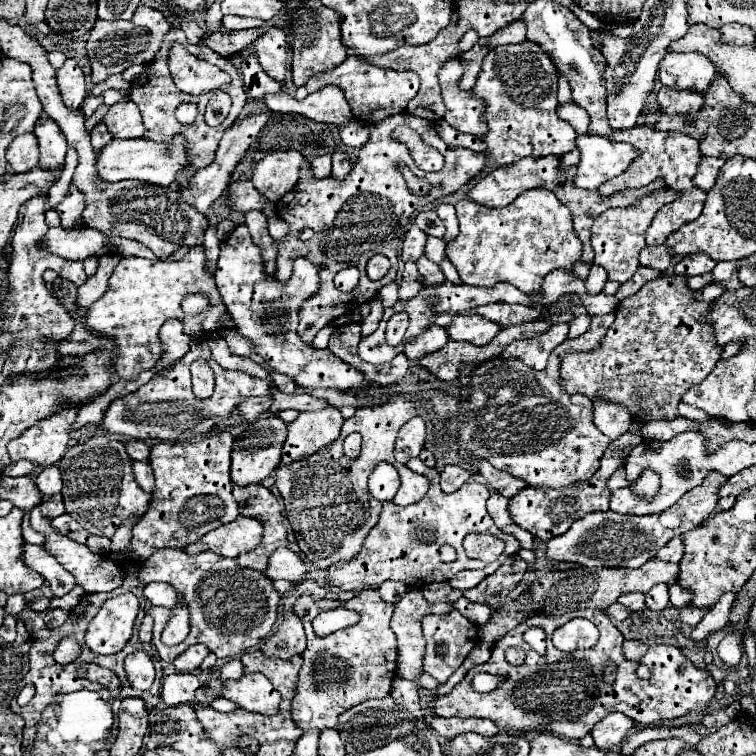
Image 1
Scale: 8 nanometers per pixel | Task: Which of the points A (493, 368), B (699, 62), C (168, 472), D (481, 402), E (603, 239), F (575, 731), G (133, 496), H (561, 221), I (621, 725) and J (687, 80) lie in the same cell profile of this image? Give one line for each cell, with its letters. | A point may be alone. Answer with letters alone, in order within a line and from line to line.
A D
B J
C
E
F
G
H
I

